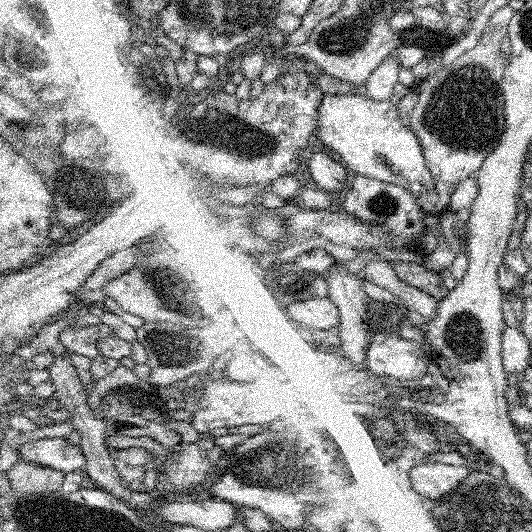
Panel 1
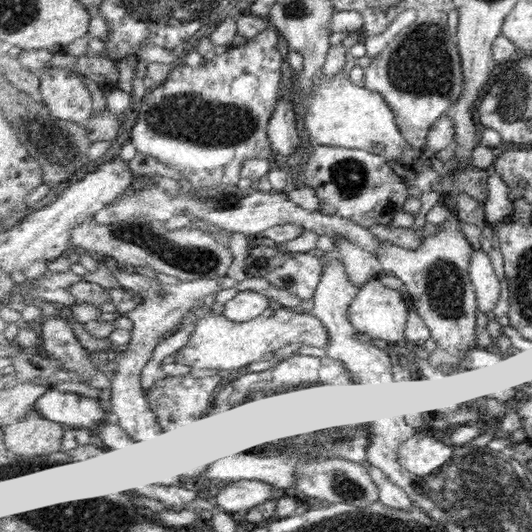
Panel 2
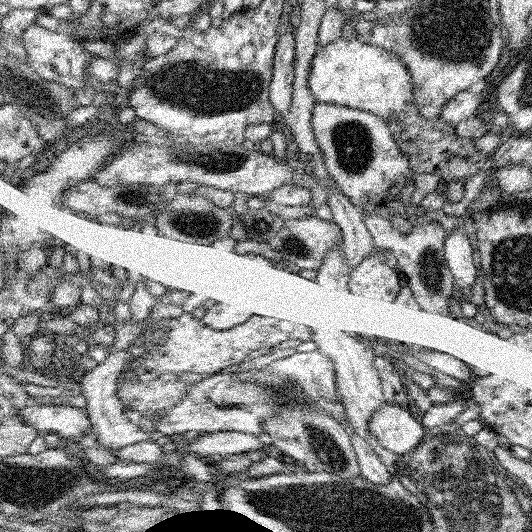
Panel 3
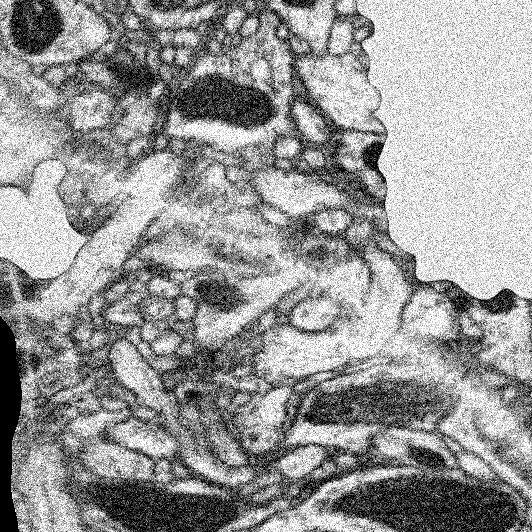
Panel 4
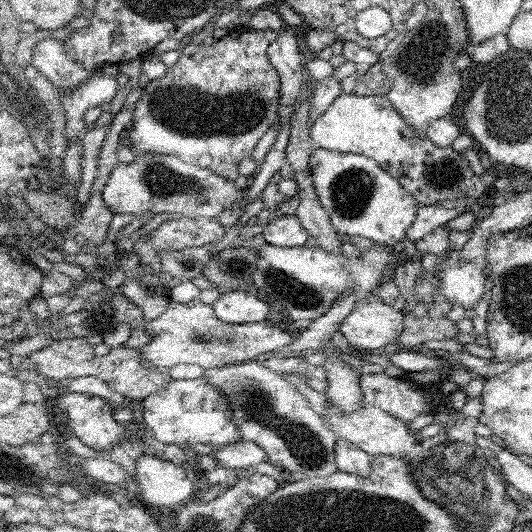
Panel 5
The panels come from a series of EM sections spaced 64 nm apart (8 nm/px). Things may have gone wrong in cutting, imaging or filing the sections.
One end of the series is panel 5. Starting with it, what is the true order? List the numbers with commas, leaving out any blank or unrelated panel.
5, 3, 2, 4, 1

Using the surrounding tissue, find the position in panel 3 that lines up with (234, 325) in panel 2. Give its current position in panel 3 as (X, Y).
(214, 333)

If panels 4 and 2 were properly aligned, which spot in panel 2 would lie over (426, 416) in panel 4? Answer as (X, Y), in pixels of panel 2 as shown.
(359, 449)

